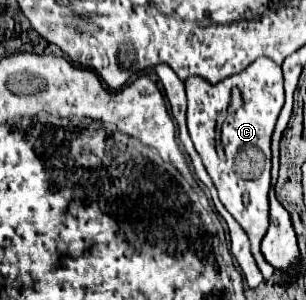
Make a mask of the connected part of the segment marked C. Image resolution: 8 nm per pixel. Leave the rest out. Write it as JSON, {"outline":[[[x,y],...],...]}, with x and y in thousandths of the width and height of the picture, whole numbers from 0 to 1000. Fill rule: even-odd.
{"outline":[[[846,190],[788,243],[755,250],[748,263],[729,263],[709,283],[690,283],[663,257],[618,257],[605,270],[605,297],[618,350],[611,423],[637,497],[657,517],[663,550],[716,637],[722,677],[814,783],[827,857],[859,923],[879,930],[899,897],[866,870],[846,823],[879,757],[873,643],[886,623],[886,443],[931,337],[918,217],[873,190]],[[761,297],[788,310],[788,357],[735,390],[709,470],[709,390],[755,363]]]}

